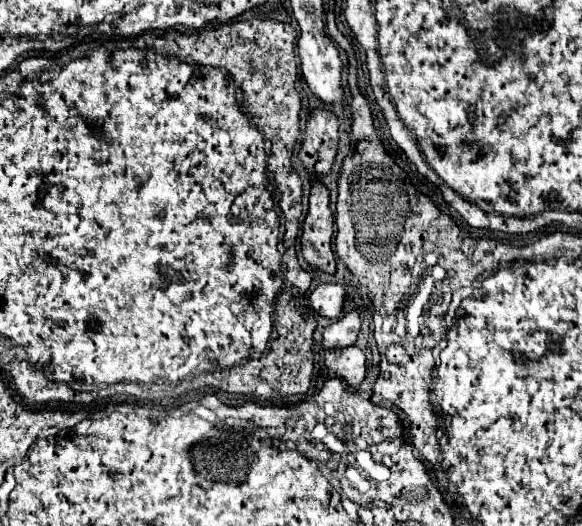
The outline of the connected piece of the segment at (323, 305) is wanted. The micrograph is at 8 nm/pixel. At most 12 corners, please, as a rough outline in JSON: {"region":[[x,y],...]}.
{"region":[[319,285],[309,305],[321,317],[337,321],[343,313],[345,289]]}

